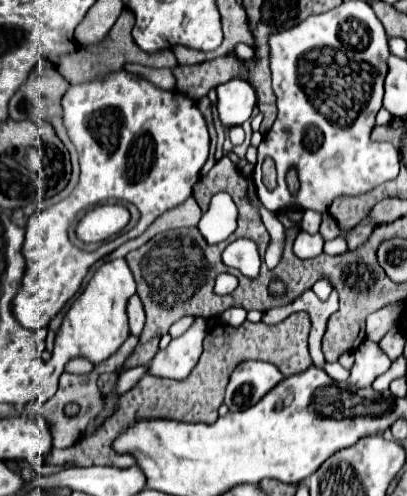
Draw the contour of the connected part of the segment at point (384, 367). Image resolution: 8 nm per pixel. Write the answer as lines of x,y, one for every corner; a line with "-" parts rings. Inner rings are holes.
361,344
355,350
355,364
351,368
349,382
357,388
371,386
375,378
385,374
391,366
391,358
379,348
379,344

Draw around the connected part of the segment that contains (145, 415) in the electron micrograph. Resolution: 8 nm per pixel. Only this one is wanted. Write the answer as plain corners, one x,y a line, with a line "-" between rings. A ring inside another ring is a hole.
297,312
275,326
269,326
263,322
257,322
257,324
245,322
237,328
232,326
215,328
203,340
201,360
185,380
169,380
169,378
159,378
159,376
143,378
131,392
121,396
121,404
115,410
115,414
93,436
85,436
75,448
51,450
47,456
47,462
59,464
59,466
65,464
67,460
73,460
77,466
95,466
95,464
117,466
117,468
133,466
135,458
131,454
117,454
113,450
113,442
131,424
139,420
157,420
157,418
211,424
211,418
217,418
217,408
225,400
225,388
227,388
229,376
235,370
235,366
241,364
243,360
277,362
279,370
285,376
295,376
311,368
313,360
309,356
309,344
307,344
309,330
311,330
311,320
303,312

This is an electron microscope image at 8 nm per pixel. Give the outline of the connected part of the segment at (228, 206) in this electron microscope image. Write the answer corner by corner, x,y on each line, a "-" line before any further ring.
215,194
198,228
208,244
226,240
237,228
238,208
227,194

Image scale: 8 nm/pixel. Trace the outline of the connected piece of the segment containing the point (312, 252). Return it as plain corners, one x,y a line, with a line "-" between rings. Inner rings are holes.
299,232
299,236
295,238
295,244
293,244
293,252
299,256
299,258
315,258
319,254
323,254
323,236
317,232
317,234
309,234
309,232

